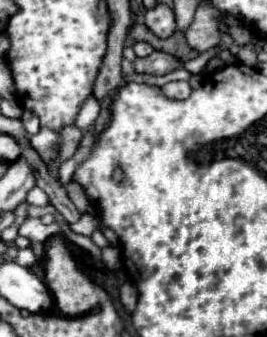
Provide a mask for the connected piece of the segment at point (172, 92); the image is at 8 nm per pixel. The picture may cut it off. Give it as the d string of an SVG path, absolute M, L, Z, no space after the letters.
M173 81L173 83L163 85L161 89L171 99L187 99L191 95L191 87L189 87L187 81Z

